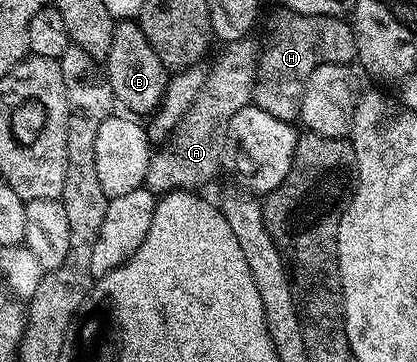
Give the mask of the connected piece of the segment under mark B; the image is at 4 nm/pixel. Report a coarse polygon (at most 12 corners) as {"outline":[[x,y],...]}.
{"outline":[[114,22],[103,61],[114,100],[137,117],[171,78],[140,22]]}

